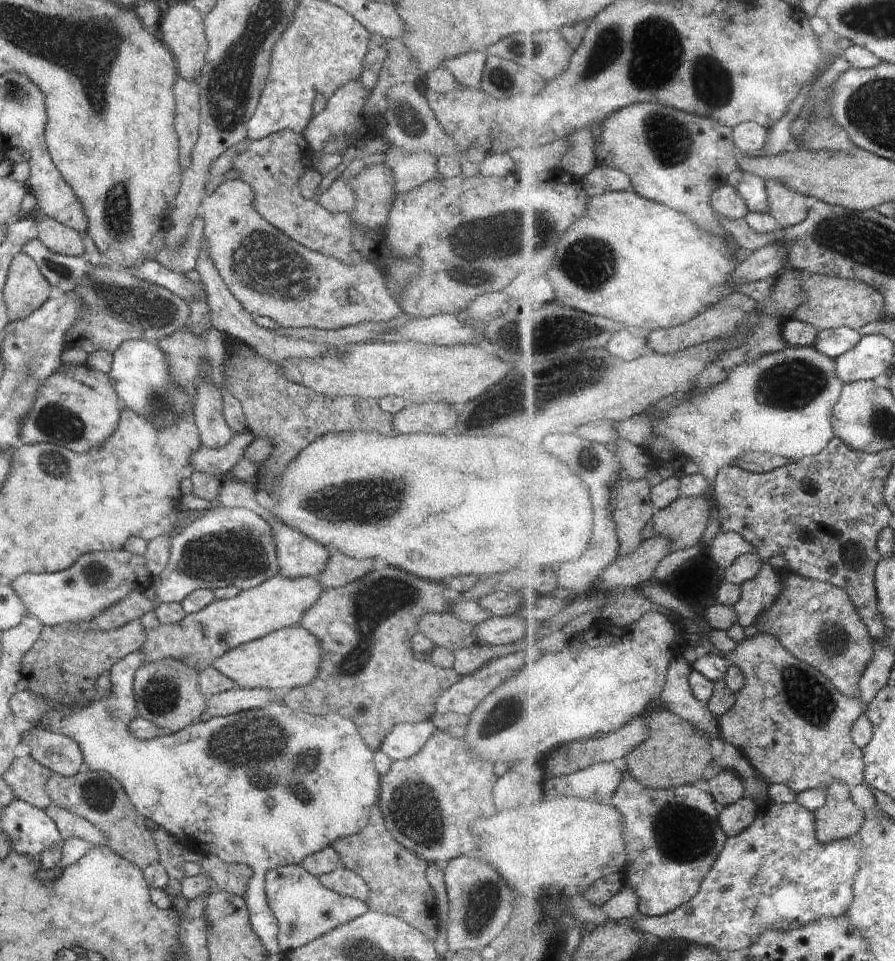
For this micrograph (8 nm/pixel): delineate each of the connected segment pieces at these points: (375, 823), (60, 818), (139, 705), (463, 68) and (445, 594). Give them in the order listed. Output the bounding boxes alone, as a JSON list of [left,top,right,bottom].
[[331,804,438,943],[45,805,108,846],[134,658,206,734],[442,50,487,90],[284,568,474,750]]

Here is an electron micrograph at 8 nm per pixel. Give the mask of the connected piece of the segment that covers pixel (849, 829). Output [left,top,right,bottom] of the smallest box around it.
[816,783,868,842]

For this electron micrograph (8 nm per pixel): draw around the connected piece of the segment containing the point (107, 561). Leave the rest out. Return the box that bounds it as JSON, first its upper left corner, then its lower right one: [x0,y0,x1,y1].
[10,549,154,626]

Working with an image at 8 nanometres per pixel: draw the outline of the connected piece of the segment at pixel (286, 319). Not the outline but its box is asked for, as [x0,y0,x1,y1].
[198,179,403,330]

